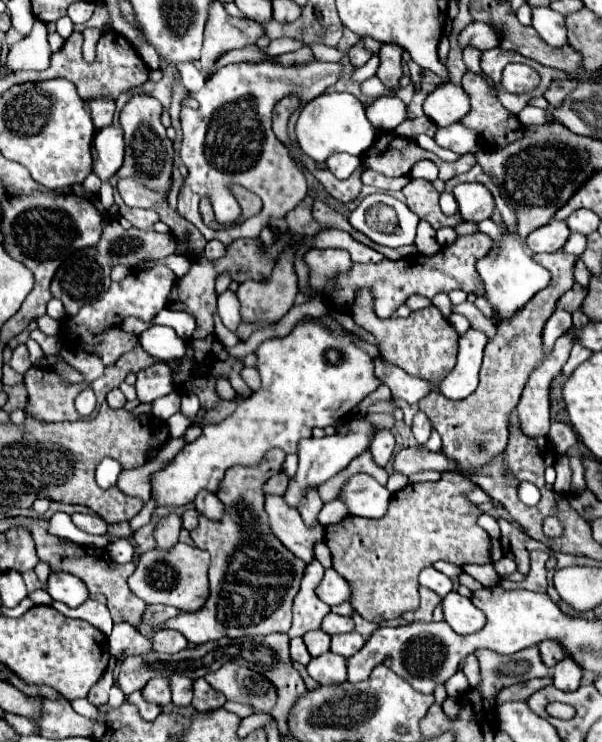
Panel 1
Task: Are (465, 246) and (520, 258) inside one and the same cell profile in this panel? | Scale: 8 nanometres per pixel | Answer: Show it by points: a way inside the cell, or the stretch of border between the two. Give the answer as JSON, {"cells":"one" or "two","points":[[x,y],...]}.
{"cells":"two","points":[[480,232],[492,238],[490,252],[476,263],[476,271],[484,284],[485,291],[483,295]]}

